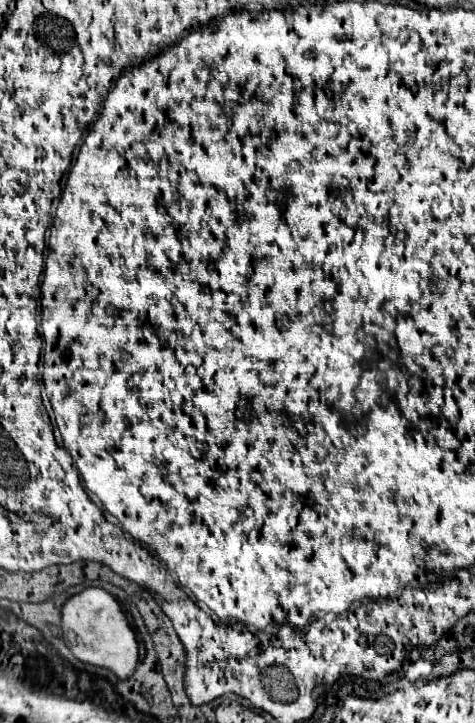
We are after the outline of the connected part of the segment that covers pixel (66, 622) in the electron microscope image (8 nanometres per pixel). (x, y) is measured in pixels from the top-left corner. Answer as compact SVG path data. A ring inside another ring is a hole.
M87 588L81 594L69 598L61 608L61 630L63 630L65 644L69 644L71 652L81 662L107 668L119 680L129 680L133 676L139 662L137 640L117 600L109 592L101 588Z

